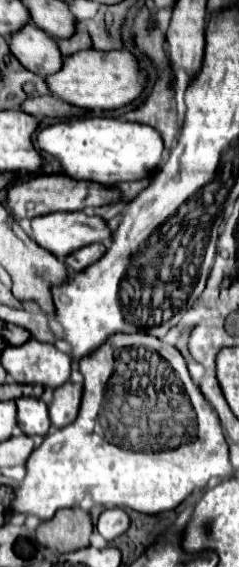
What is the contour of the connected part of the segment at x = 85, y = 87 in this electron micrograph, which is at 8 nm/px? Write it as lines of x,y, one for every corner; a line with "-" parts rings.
77,51
69,57
63,57
61,71
47,75
45,83
51,95
79,109
119,109
137,99
143,91
143,85
139,83
137,61
131,57
133,55
129,51

